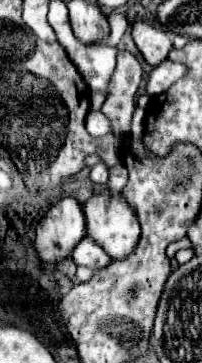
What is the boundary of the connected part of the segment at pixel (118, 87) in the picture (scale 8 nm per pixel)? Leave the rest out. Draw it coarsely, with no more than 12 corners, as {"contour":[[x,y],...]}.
{"contour":[[131,52],[117,54],[101,108],[113,134],[129,134],[143,70]]}

